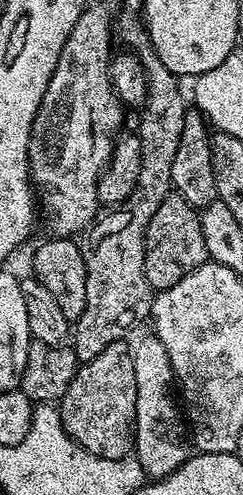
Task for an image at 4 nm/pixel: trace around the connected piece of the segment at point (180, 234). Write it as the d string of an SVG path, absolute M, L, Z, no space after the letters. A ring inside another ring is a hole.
M172 190L157 206L153 218L149 218L149 226L145 230L145 278L152 290L162 290L169 286L177 286L185 274L197 270L208 263L205 250L205 234L201 234L199 212L185 198Z

